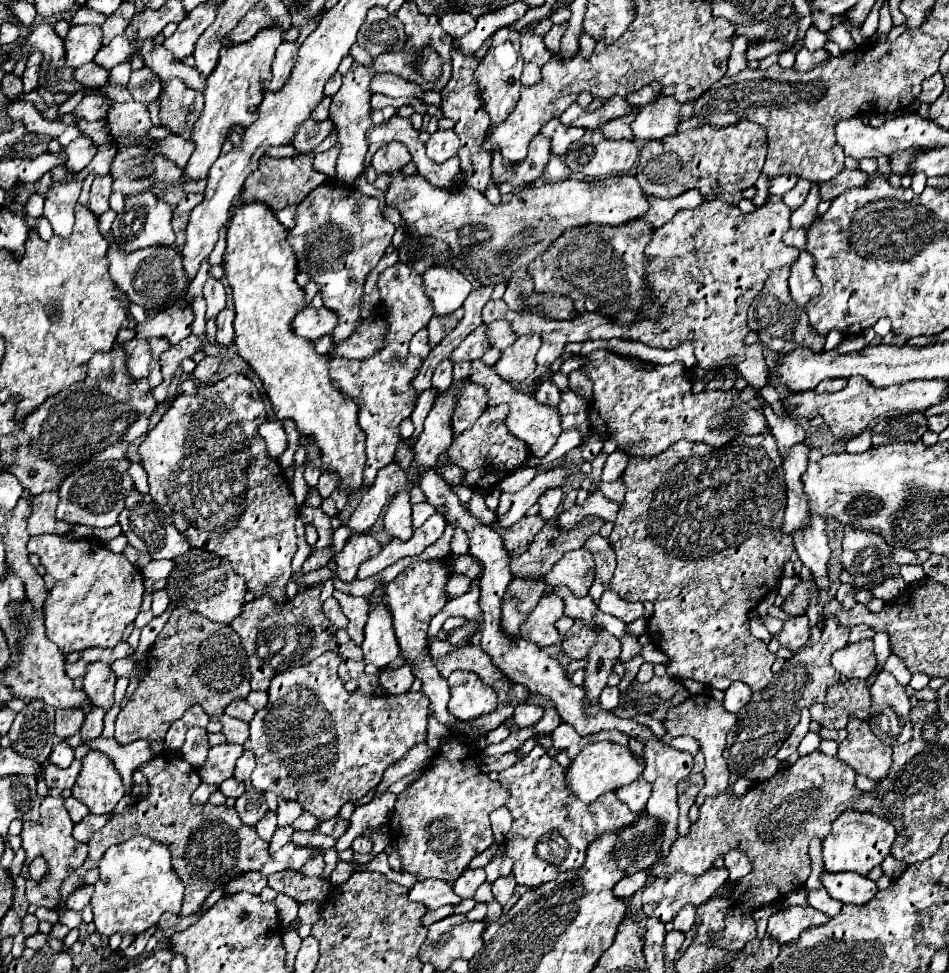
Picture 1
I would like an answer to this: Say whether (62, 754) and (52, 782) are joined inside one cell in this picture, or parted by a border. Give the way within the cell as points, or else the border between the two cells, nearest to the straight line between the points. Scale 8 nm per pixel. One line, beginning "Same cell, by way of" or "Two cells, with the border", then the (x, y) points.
Two cells, with the border (47, 762), (53, 763), (55, 764), (55, 766), (58, 766), (59, 768), (69, 768), (69, 766), (73, 763), (74, 759)

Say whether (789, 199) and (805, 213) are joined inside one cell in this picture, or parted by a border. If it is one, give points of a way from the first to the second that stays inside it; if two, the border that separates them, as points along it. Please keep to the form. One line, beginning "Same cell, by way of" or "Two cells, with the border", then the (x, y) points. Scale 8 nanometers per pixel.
Two cells, with the border (792, 211), (799, 208), (799, 206), (801, 206), (801, 204), (805, 201), (805, 198), (809, 193), (812, 183)

